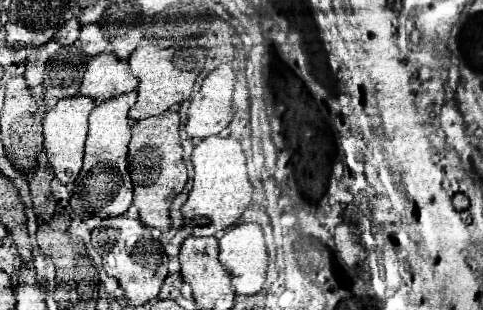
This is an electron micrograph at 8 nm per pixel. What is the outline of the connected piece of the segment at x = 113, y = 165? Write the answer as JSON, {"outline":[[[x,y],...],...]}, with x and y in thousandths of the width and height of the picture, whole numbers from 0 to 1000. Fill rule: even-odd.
{"outline":[[[282,290],[228,316],[203,335],[186,361],[186,419],[178,452],[178,497],[166,574],[157,581],[157,619],[145,639],[145,671],[161,697],[248,697],[273,658],[273,581],[265,555],[265,458],[269,458],[269,381],[265,355],[282,329]]]}

